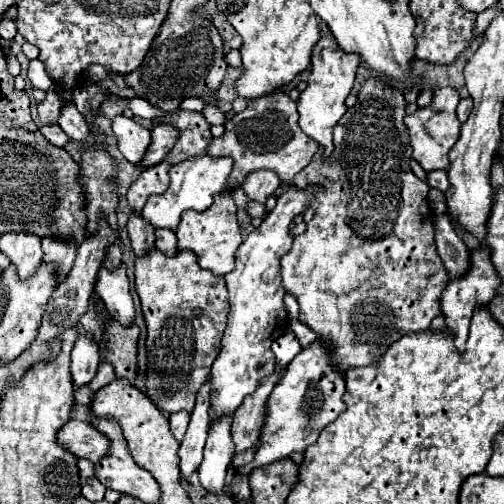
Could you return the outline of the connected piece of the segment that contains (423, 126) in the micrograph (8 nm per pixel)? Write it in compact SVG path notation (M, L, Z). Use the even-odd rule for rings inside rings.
M440 88L434 92L434 100L426 108L418 108L416 114L406 116L404 122L410 132L410 146L412 146L412 156L414 160L420 162L420 166L426 172L432 170L446 170L450 166L448 152L456 144L458 134L460 134L460 120L456 116L456 106L460 102L460 94L454 88Z

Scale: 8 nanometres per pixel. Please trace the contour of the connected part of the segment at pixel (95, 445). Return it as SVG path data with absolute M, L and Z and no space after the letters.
M70 420L64 430L60 430L60 444L68 446L78 458L88 458L90 462L98 462L110 452L110 440L90 422Z

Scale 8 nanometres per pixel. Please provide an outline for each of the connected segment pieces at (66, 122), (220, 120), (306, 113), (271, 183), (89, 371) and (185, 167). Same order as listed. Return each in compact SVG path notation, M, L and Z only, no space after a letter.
M70 102L62 108L62 114L60 114L60 122L58 126L76 142L84 144L88 138L90 138L90 124L84 120L84 116L76 110L76 106Z
M206 104L202 112L204 112L208 124L224 124L226 122L226 114L216 104Z
M322 32L324 36L318 40L312 52L312 68L310 68L310 78L308 78L308 88L300 94L298 98L298 126L306 136L316 140L324 148L324 158L332 154L332 128L338 124L338 120L344 116L348 106L344 104L352 86L354 86L354 76L360 58L356 54L348 54L336 46L336 40L332 38L330 32Z
M256 170L246 176L242 182L242 190L256 202L266 202L268 196L272 196L280 186L280 178L274 174L274 170Z
M82 332L74 344L72 350L72 380L74 386L88 384L100 366L100 354L98 354L98 342L94 336Z
M196 156L184 162L178 162L170 170L170 188L162 196L148 198L144 210L140 212L146 222L154 228L170 228L176 230L180 224L180 214L186 210L202 212L212 206L216 194L224 194L228 190L228 176L232 172L232 158L214 158L214 156Z

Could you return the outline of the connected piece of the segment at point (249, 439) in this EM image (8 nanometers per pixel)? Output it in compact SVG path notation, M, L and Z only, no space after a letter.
M276 368L276 372L272 376L264 378L264 382L260 382L260 386L256 388L254 394L244 398L244 402L232 416L230 434L232 434L234 446L236 446L235 455L256 446L258 436L260 436L260 422L264 422L264 406L266 406L266 400L270 396L272 388L278 384L278 380L280 380L280 370Z

